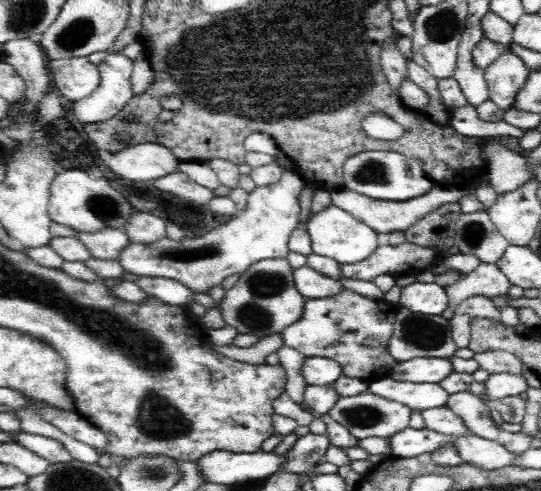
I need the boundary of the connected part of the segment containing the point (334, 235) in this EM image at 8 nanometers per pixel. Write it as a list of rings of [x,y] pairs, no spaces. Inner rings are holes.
[[[329,204],[328,207],[311,216],[304,228],[311,240],[312,253],[334,259],[341,266],[356,264],[367,259],[379,247],[376,231],[333,204]]]

